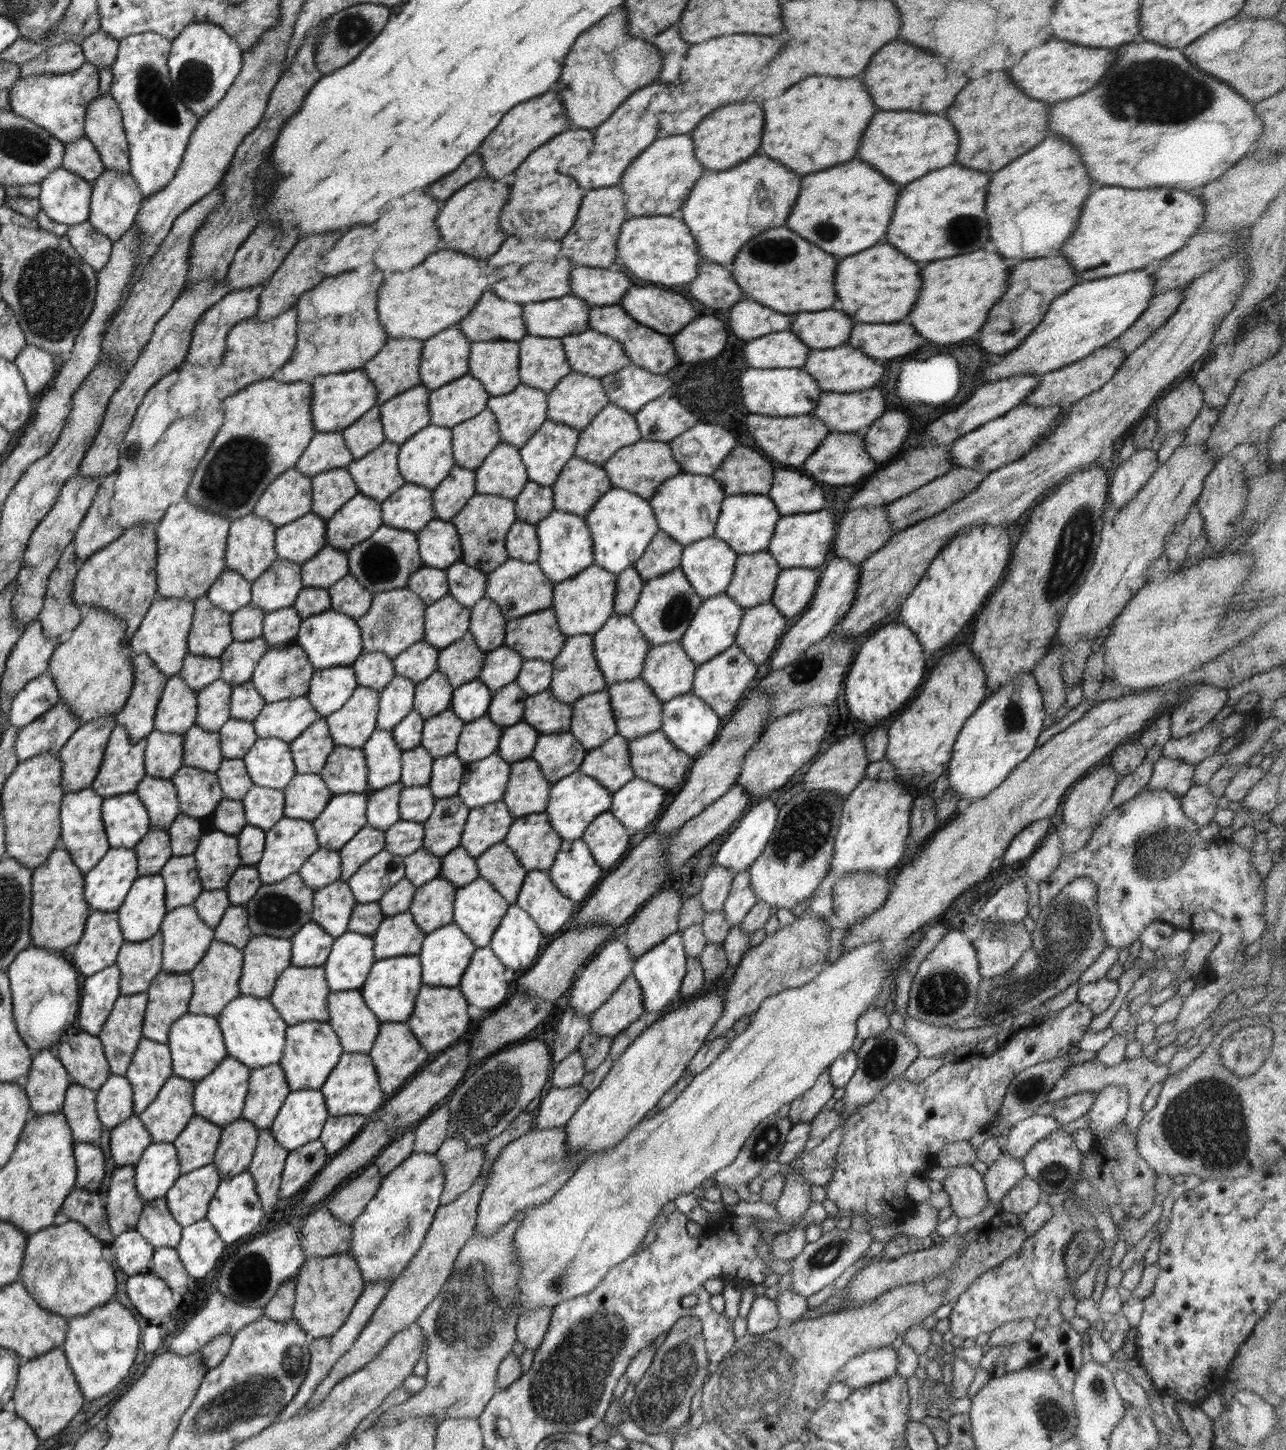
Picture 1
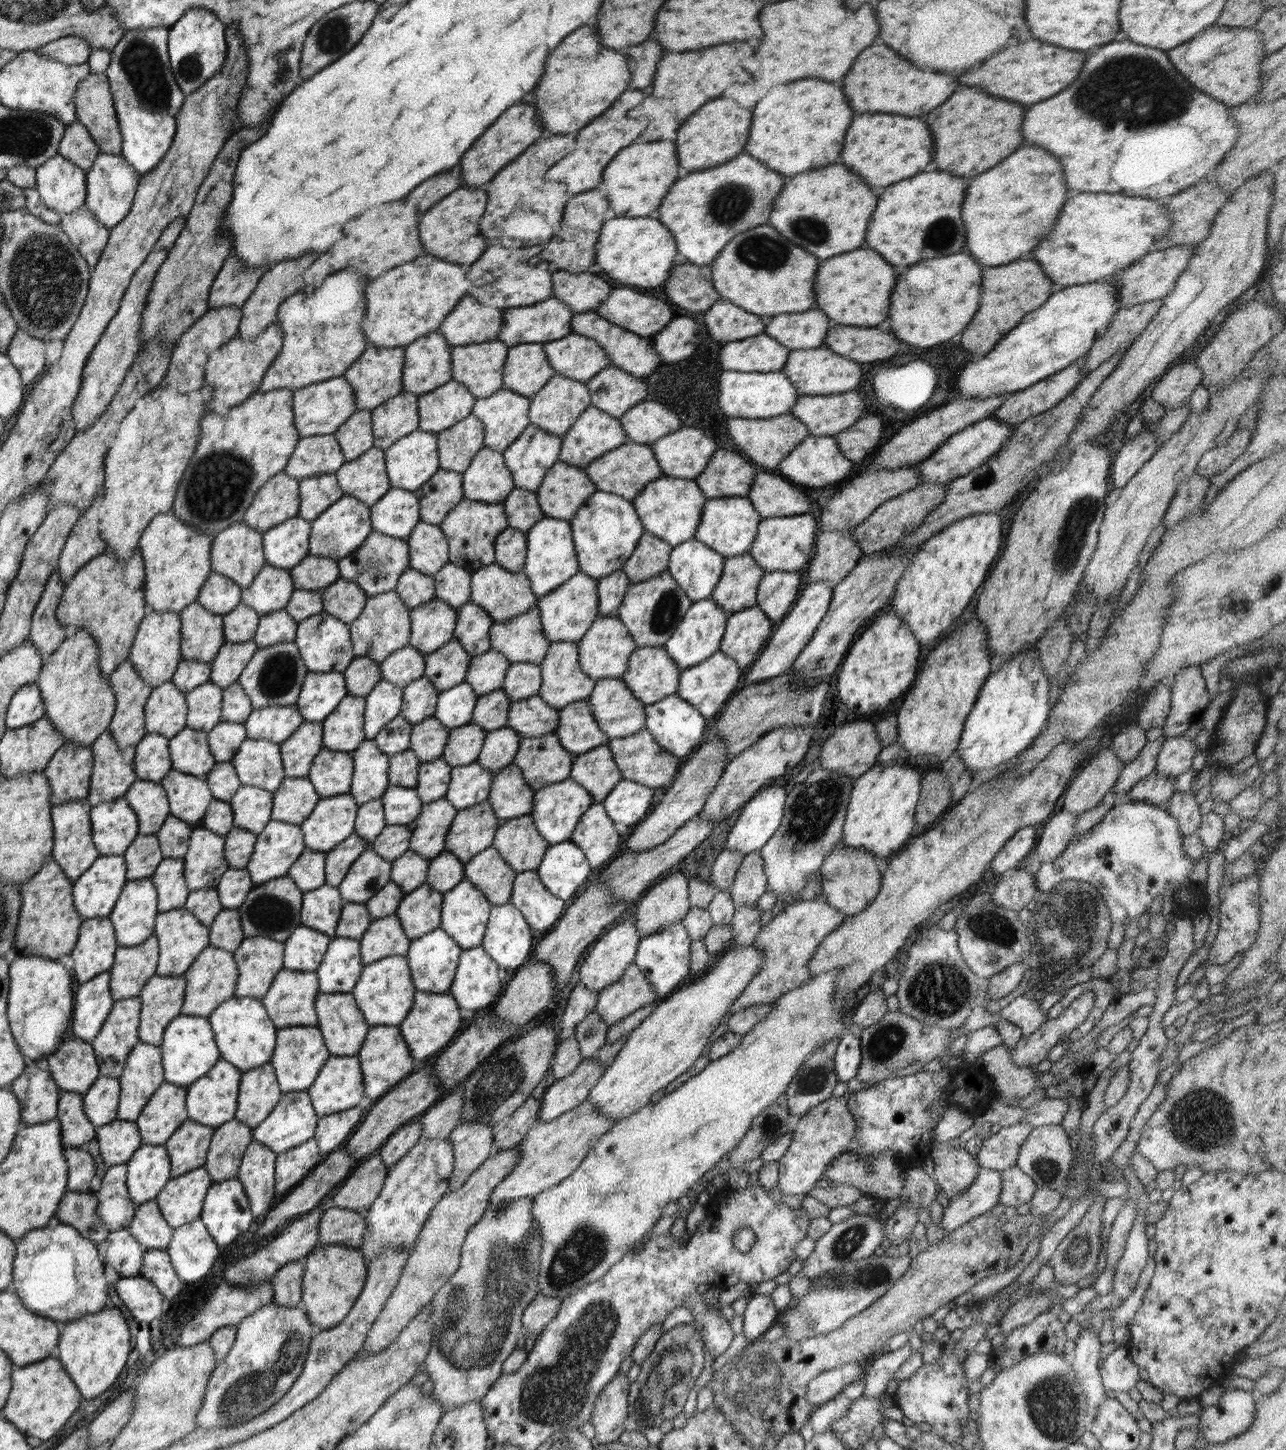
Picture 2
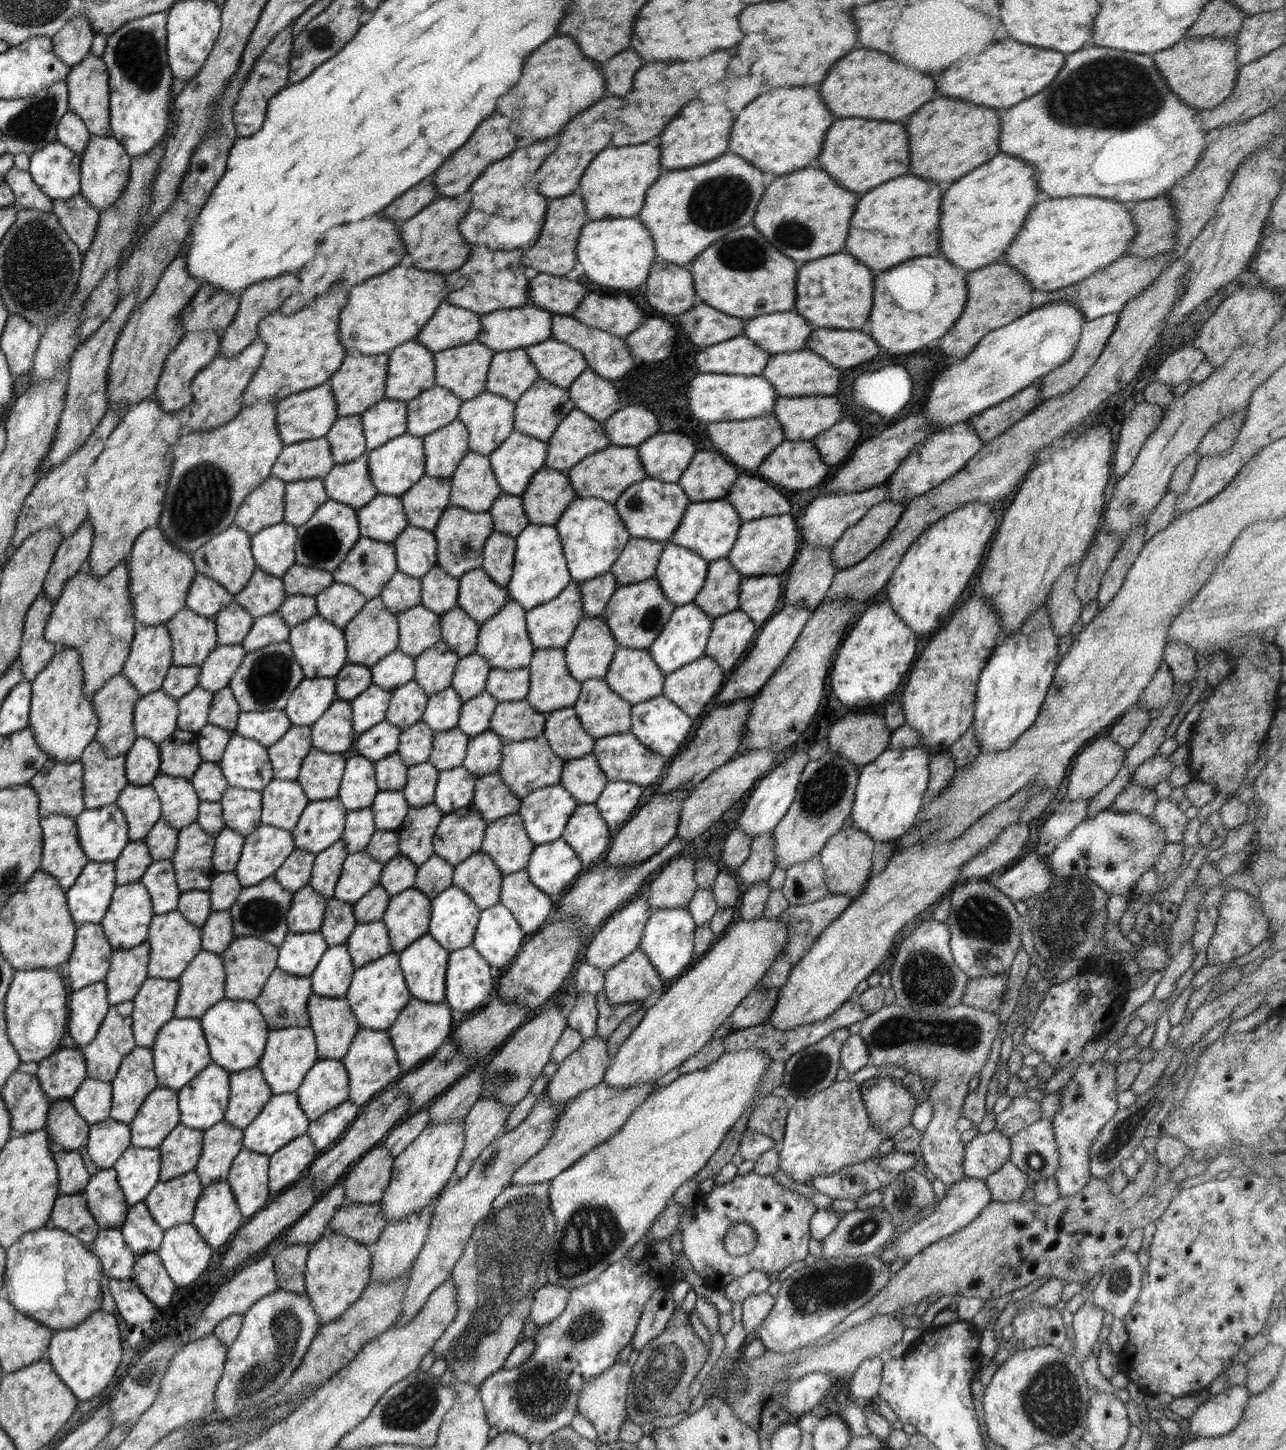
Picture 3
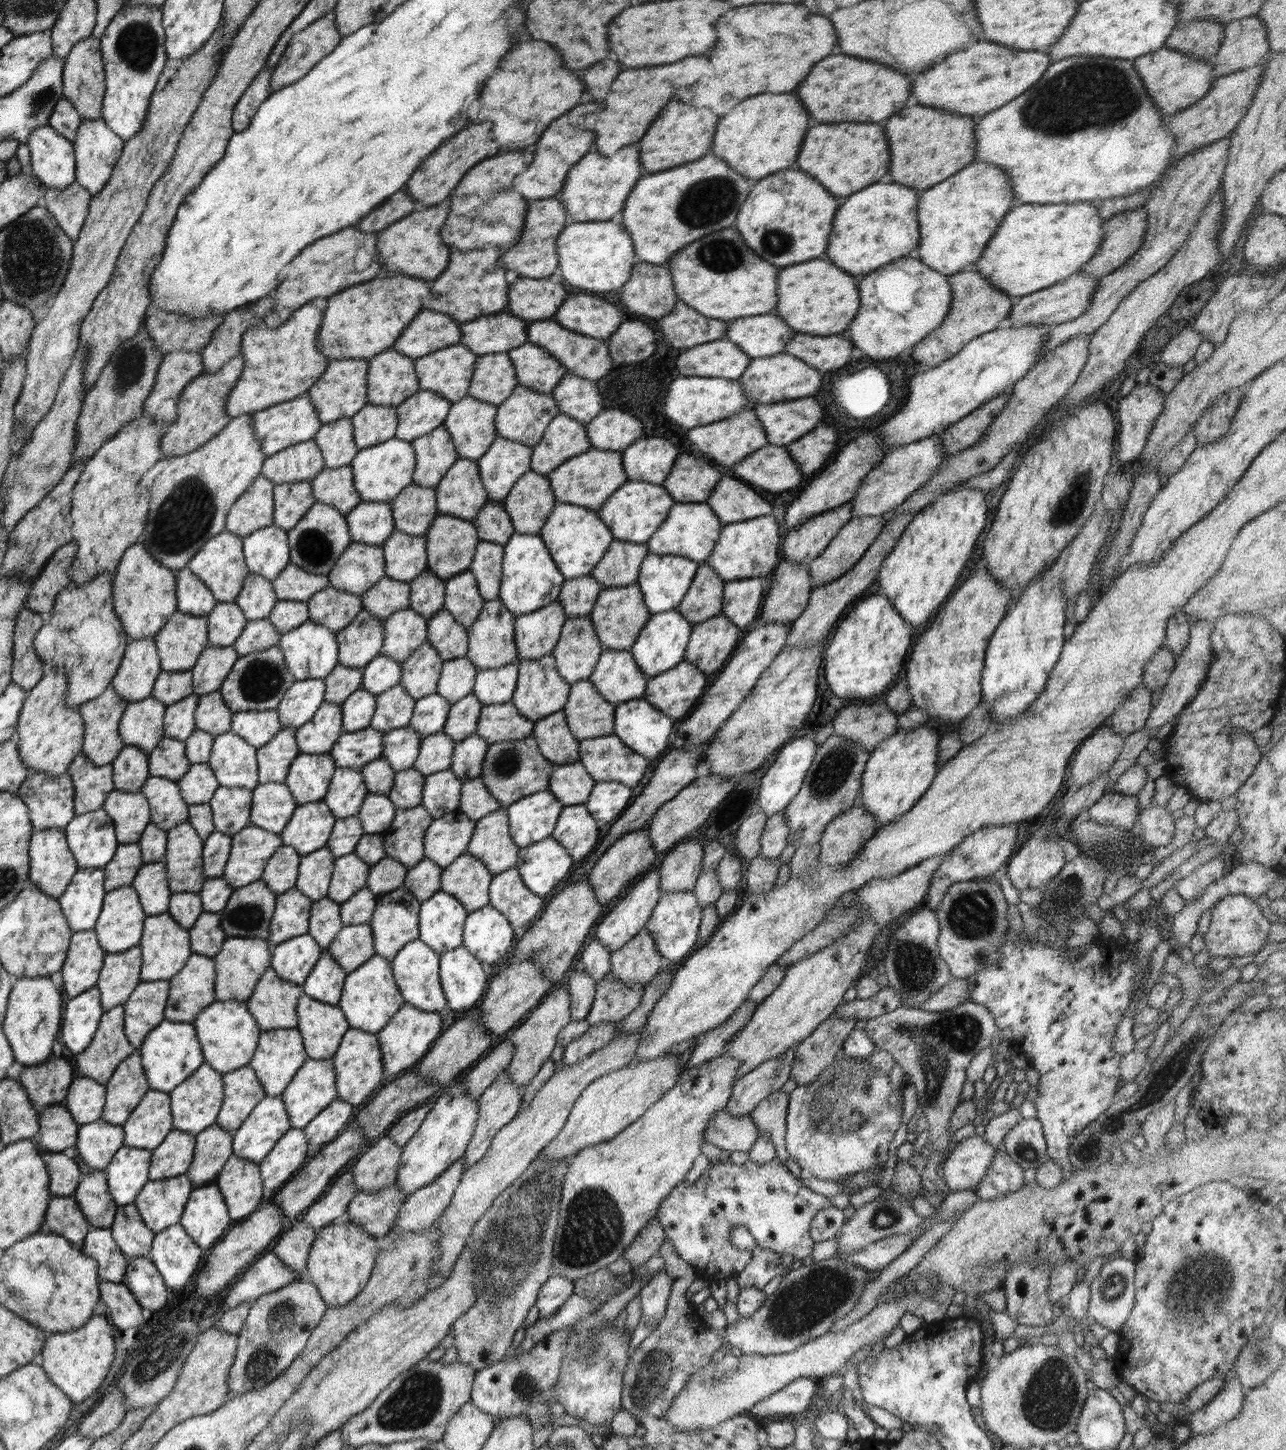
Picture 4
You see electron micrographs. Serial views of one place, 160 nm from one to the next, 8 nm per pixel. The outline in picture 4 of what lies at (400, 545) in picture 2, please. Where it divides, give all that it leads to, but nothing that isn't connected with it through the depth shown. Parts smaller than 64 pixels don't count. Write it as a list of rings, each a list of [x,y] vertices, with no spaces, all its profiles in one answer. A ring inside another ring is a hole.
[[[351,542],[327,574],[334,588],[361,595],[385,575],[384,551],[378,545]]]

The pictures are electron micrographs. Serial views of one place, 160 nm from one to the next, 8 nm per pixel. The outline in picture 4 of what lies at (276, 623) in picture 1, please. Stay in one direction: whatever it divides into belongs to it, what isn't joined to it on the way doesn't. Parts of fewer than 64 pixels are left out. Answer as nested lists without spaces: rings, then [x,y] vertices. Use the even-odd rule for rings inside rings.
[[[268,618],[248,621],[233,647],[239,657],[246,656],[251,652],[260,652],[276,646],[280,635],[281,633],[274,628]]]

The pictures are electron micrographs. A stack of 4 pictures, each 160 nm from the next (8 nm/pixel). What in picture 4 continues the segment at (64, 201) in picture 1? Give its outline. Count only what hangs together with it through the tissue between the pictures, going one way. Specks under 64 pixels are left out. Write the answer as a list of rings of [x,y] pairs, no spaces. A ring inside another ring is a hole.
[[[50,125],[37,126],[28,144],[31,169],[46,189],[63,189],[75,181],[73,142],[61,136]]]

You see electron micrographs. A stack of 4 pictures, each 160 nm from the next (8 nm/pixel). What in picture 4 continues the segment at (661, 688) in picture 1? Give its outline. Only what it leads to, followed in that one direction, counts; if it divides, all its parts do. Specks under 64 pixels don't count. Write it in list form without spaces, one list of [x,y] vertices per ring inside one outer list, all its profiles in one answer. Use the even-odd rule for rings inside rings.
[[[610,648],[600,653],[587,679],[596,687],[600,696],[610,704],[617,705],[627,700],[642,699],[649,678],[636,664],[631,649]]]

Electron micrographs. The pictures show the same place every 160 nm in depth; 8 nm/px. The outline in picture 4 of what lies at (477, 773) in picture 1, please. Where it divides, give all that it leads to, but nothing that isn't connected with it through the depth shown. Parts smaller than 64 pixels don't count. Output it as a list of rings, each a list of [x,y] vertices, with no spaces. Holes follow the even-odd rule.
[[[451,769],[433,772],[425,778],[421,805],[437,819],[459,808],[460,780]]]

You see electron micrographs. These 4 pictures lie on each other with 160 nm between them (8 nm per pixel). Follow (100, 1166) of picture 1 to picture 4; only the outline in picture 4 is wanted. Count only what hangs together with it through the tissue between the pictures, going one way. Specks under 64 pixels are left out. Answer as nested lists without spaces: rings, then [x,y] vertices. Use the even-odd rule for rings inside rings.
[[[41,1151],[40,1153],[48,1169],[51,1196],[73,1195],[80,1182],[80,1168],[75,1159],[61,1152]]]

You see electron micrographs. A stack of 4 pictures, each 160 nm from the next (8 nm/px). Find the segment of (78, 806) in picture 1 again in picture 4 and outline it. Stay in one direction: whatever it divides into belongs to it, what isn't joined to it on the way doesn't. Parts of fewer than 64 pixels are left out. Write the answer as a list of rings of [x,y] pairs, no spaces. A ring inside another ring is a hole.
[[[65,829],[34,831],[29,840],[29,880],[48,896],[58,898],[79,869],[70,852]]]

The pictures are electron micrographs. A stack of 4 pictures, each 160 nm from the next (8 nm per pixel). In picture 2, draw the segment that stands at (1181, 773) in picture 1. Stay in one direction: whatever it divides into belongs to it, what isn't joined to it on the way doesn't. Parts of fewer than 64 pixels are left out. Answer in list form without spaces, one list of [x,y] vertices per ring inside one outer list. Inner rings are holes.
[[[1156,770],[1141,778],[1121,799],[1121,801],[1149,802],[1154,806],[1163,806],[1176,792],[1176,776],[1168,776]]]

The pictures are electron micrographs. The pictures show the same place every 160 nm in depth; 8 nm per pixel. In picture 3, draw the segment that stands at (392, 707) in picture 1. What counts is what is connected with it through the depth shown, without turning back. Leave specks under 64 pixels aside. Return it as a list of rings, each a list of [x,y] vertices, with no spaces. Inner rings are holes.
[[[372,683],[351,700],[352,724],[356,736],[385,720],[391,696],[390,690]]]

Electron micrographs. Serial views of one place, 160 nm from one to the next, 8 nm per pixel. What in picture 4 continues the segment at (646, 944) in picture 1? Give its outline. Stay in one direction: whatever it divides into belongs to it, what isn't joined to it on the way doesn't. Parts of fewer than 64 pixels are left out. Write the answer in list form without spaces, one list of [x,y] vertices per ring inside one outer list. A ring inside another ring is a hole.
[[[698,839],[680,841],[664,857],[659,869],[659,883],[662,891],[693,891],[698,875],[703,871],[704,847]]]

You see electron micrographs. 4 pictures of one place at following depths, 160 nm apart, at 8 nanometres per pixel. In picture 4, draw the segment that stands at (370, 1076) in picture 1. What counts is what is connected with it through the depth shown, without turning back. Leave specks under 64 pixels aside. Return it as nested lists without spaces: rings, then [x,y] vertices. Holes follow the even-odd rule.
[[[333,1057],[322,1060],[306,1059],[287,1087],[281,1096],[289,1116],[290,1126],[303,1129],[312,1118],[322,1112],[324,1108],[327,1108],[328,1104],[332,1104],[334,1100],[338,1099]]]

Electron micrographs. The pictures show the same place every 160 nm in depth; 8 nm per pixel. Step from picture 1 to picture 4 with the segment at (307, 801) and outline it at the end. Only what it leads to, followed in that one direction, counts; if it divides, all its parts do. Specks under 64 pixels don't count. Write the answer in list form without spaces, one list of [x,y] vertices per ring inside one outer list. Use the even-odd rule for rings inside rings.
[[[268,782],[251,791],[250,824],[281,834],[298,806],[290,789],[284,783]]]

